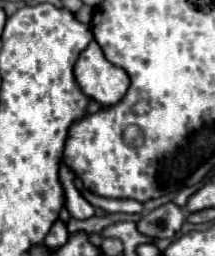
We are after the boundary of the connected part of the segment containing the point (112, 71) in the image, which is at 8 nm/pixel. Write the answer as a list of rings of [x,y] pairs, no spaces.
[[[94,40],[76,62],[76,80],[84,94],[104,106],[118,104],[130,86],[128,74],[108,62]]]

